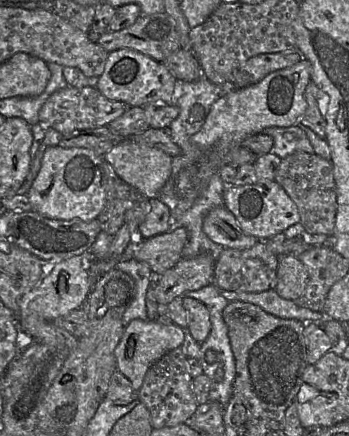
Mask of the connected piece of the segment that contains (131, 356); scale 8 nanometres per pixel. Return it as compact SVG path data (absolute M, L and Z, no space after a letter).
M132 320L125 328L115 348L116 370L132 383L134 390L140 390L148 369L166 353L182 346L185 338L184 328L175 323L163 325L156 320Z

